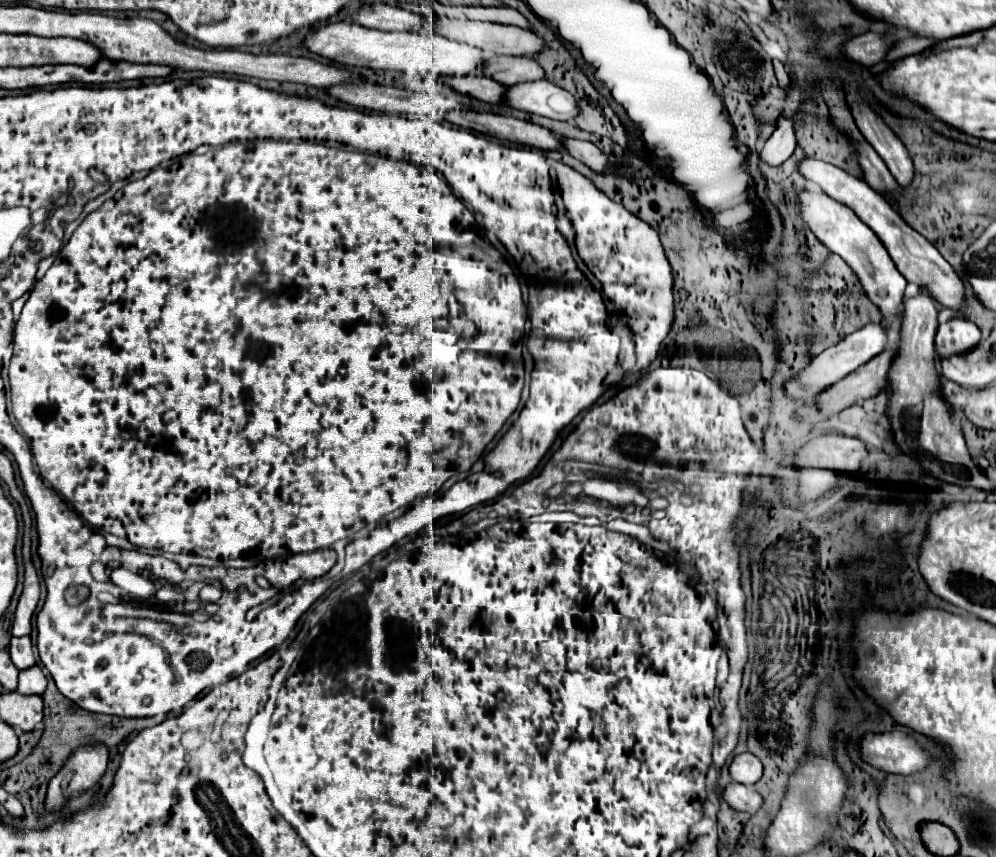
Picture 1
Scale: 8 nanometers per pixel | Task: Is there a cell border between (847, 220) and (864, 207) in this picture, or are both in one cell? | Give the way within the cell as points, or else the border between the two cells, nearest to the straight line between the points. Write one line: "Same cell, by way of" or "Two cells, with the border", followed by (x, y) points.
Two cells, with the border (807, 184), (820, 187), (834, 200), (852, 208), (858, 215), (858, 218), (880, 238), (890, 257)

